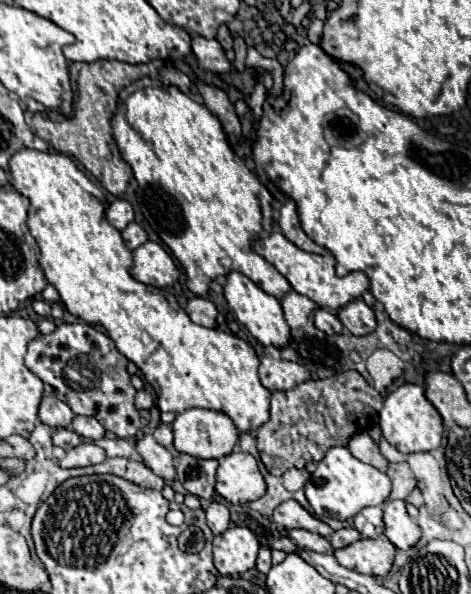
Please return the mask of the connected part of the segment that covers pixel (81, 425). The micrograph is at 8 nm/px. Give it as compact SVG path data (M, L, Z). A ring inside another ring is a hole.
M80 415L74 417L72 429L74 429L78 435L82 435L82 437L86 437L86 439L92 439L92 441L102 439L102 437L106 435L106 429L104 429L94 417L80 417Z

